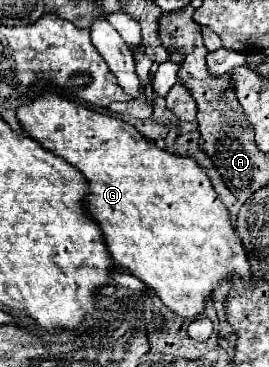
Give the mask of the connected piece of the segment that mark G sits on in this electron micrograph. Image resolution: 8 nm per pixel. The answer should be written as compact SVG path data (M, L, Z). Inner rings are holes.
M54 92L38 94L36 98L18 106L16 118L36 142L82 172L90 190L84 208L100 226L104 244L112 260L124 266L138 280L148 284L168 310L182 318L194 320L202 316L206 296L210 296L210 292L220 282L232 282L232 274L240 274L246 284L252 284L248 256L244 246L240 244L236 230L230 224L228 210L214 192L210 178L204 170L200 170L194 158L174 156L154 142L146 140L128 122L102 112L94 112Z

